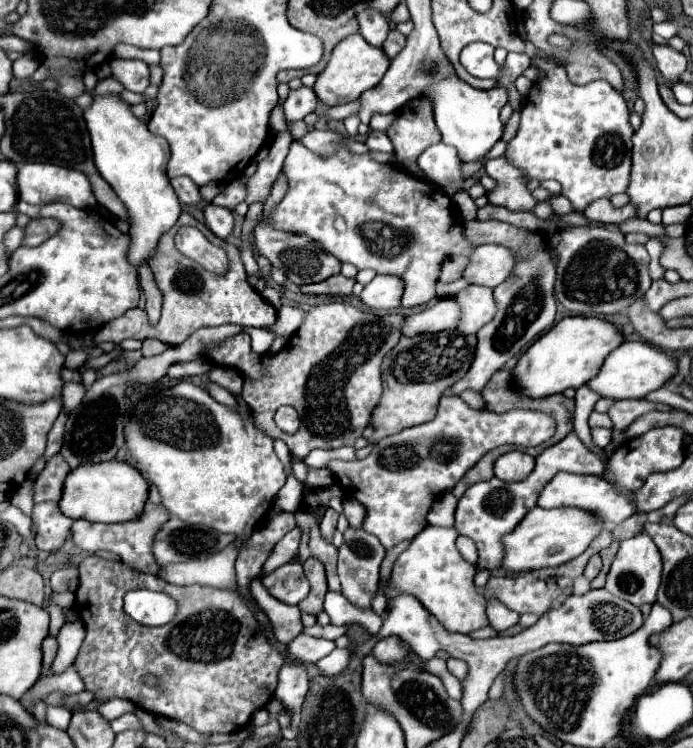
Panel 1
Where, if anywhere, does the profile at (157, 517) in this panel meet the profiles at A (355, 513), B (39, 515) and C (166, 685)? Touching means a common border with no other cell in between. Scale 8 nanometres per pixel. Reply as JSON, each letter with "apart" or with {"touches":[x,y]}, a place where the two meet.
{"A":"apart","B":{"touches":[70,529]},"C":{"touches":[136,569]}}

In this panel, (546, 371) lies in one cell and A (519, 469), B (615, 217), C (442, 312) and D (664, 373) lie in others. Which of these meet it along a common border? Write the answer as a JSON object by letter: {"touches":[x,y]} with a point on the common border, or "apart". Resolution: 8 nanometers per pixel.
{"A":"apart","B":"apart","C":"apart","D":{"touches":[603,362]}}

